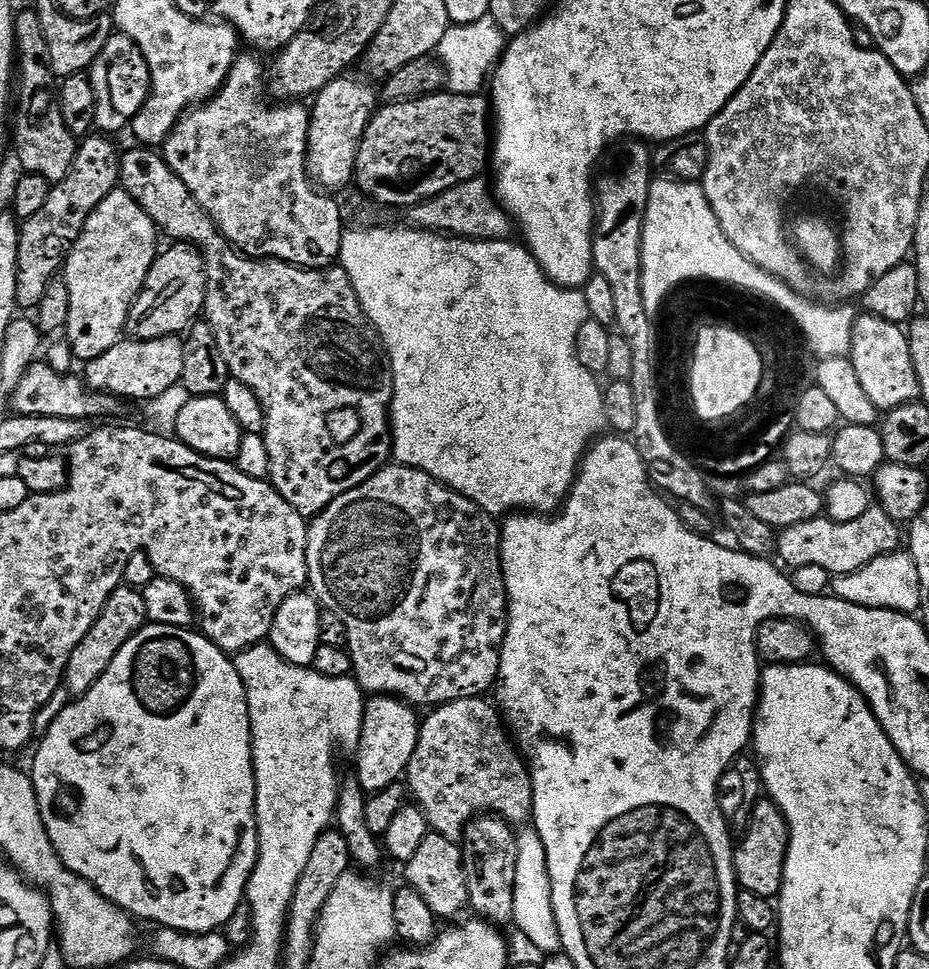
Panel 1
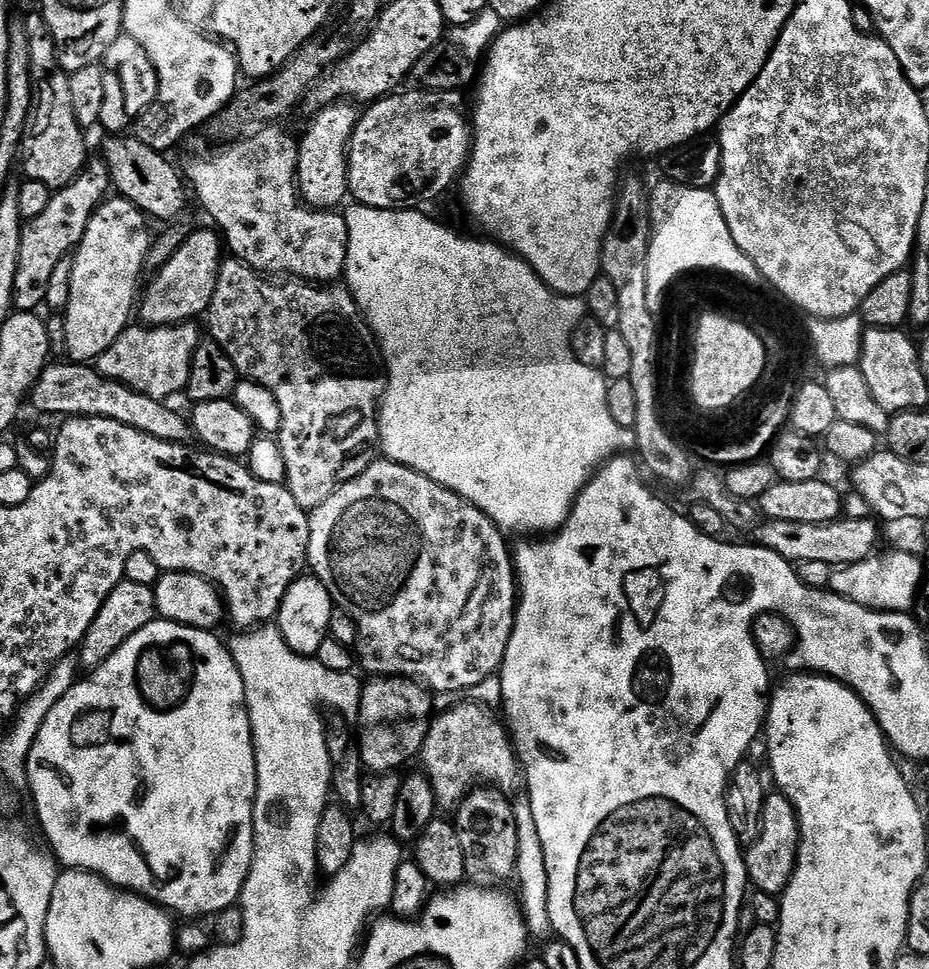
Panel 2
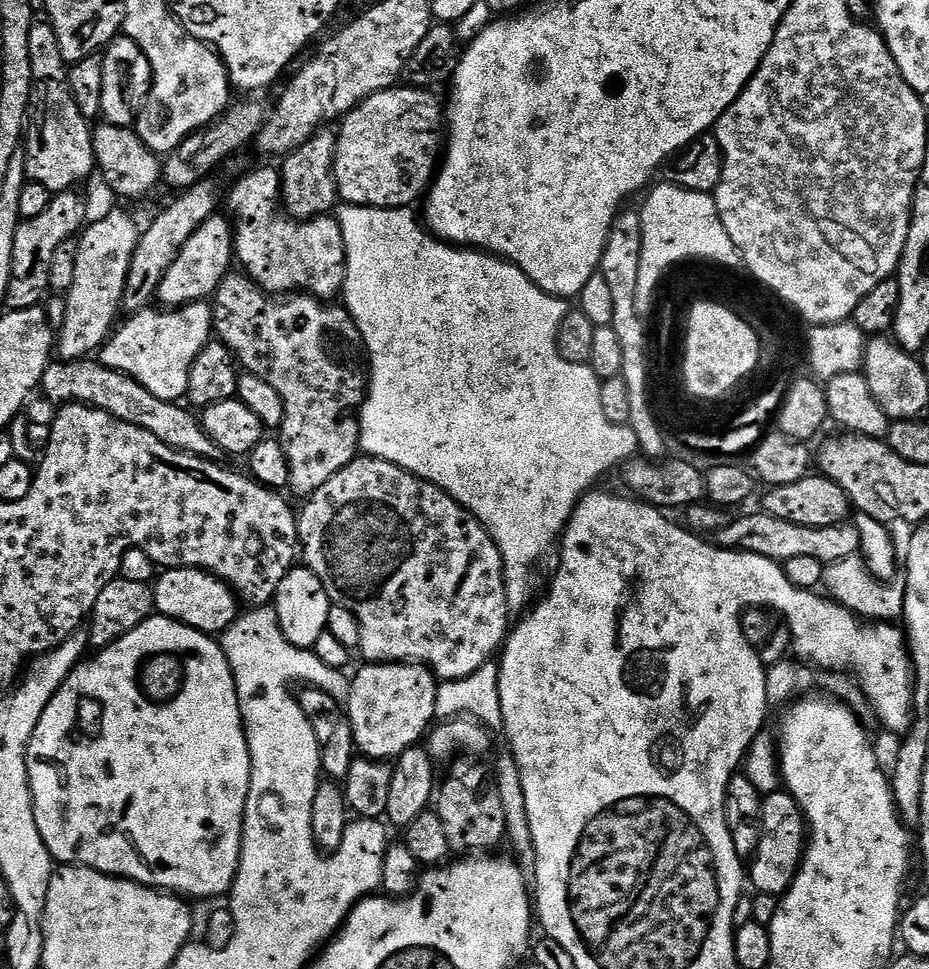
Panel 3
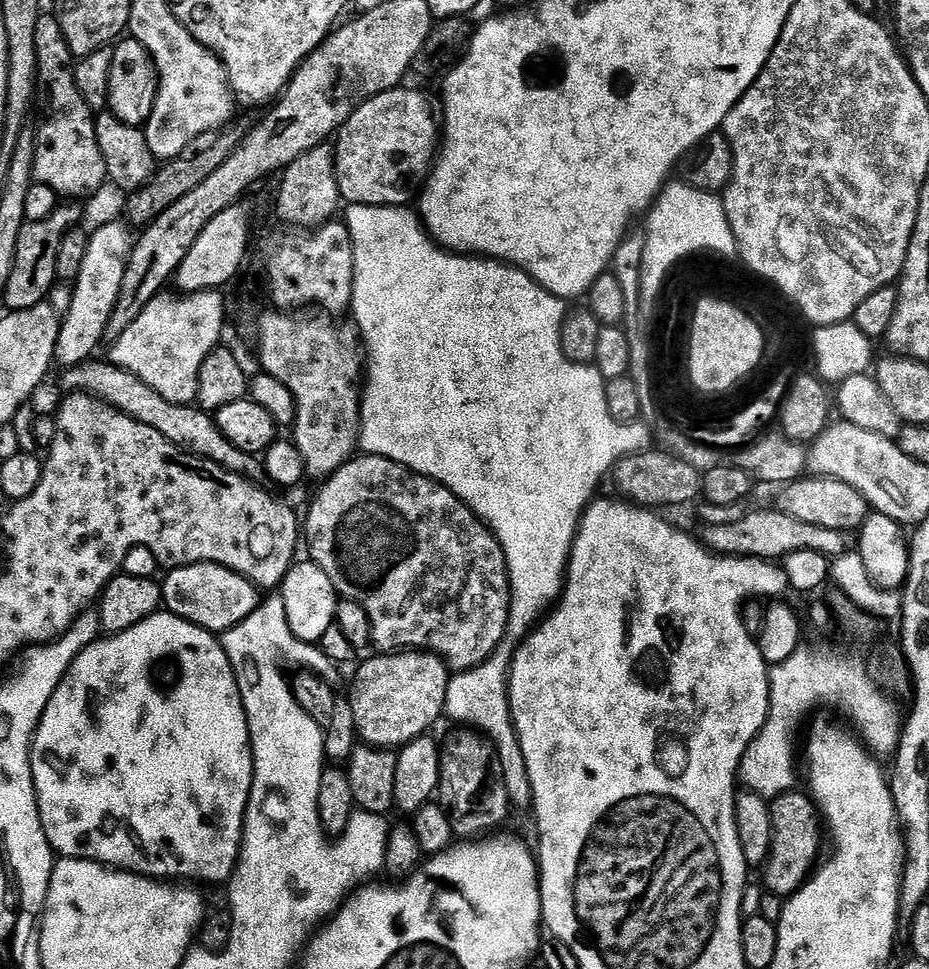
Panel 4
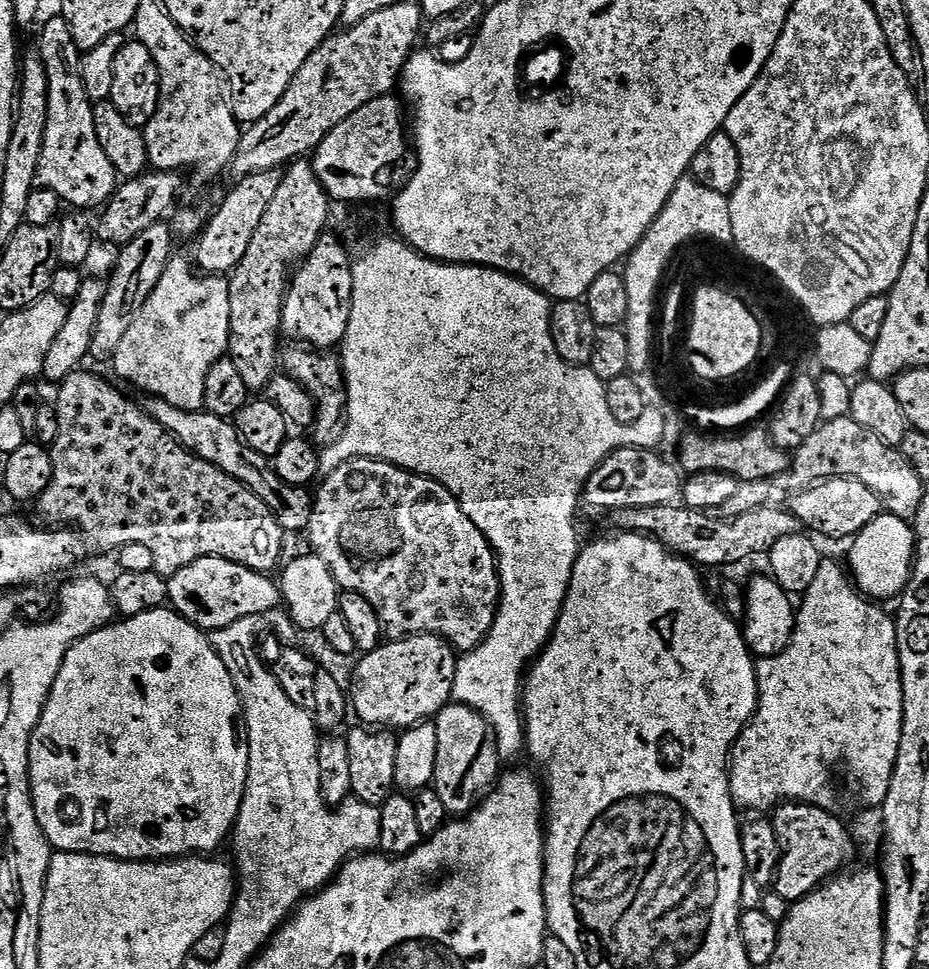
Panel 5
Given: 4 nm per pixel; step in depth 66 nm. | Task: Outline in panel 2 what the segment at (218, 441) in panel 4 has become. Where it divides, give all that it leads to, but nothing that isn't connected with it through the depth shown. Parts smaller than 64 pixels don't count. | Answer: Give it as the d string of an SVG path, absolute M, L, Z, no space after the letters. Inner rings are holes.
M63 362L64 364L49 363L44 373L36 379L30 393L30 404L40 412L49 412L59 418L74 416L97 416L110 418L114 422L122 422L134 430L142 430L162 442L187 445L193 439L192 425L184 420L171 408L171 403L155 400L141 392L135 392L117 380L111 380L97 372L95 367L88 364Z

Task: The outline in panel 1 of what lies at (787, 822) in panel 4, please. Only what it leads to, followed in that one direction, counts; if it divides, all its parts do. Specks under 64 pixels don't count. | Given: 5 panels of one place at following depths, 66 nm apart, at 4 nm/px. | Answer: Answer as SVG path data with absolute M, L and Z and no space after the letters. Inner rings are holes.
M771 798L760 799L752 811L752 820L741 836L744 837L741 840L739 837L734 848L737 885L750 894L779 897L788 857L788 823L784 811Z

